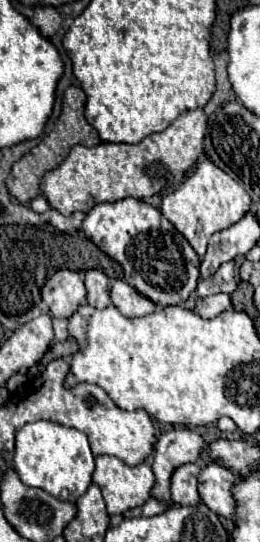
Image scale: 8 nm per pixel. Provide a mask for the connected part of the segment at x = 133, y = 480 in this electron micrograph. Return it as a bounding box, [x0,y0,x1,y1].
[93,456,155,516]

